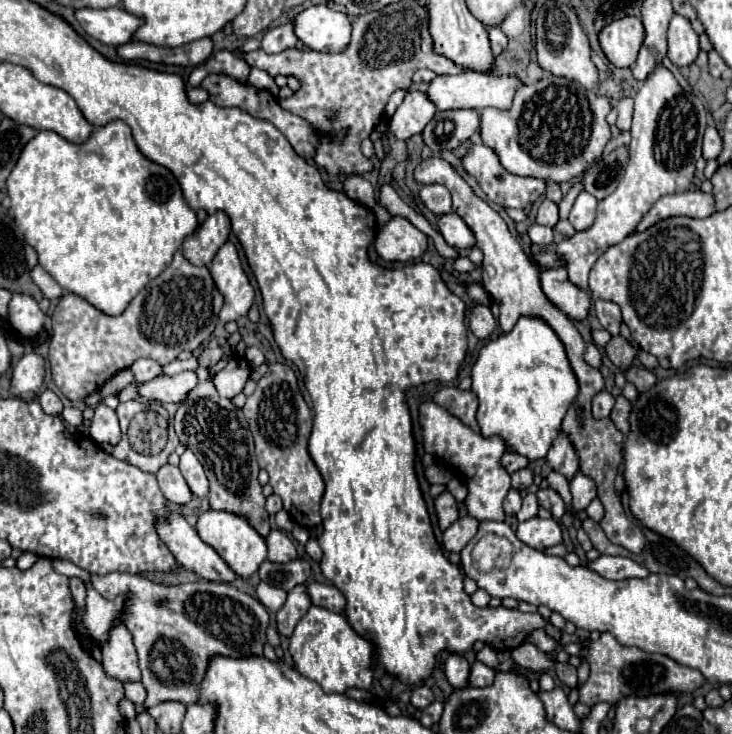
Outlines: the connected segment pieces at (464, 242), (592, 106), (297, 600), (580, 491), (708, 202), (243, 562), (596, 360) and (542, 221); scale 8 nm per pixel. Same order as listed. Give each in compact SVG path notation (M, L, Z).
M454 211L448 213L448 215L438 217L438 229L440 229L442 237L446 239L446 243L456 247L456 249L460 249L460 247L468 247L470 249L470 247L476 245L472 231L464 223L464 219L458 213L454 213Z
M546 75L544 79L532 85L522 85L516 91L510 111L500 111L494 107L480 111L480 119L482 119L480 135L484 145L488 145L498 153L500 163L504 165L506 171L514 175L530 175L544 181L550 179L556 183L564 183L580 177L602 155L606 143L610 141L610 125L606 121L610 109L612 107L608 97L584 89L580 83L570 81L566 77Z
M296 585L290 593L282 609L276 613L276 623L278 623L278 633L290 637L294 633L296 623L306 615L308 607L312 605L310 595L306 591L306 585Z
M578 471L572 479L570 479L570 491L572 491L572 507L576 511L586 509L590 505L590 501L596 497L596 483L584 475L582 471Z
M700 189L696 191L684 191L684 193L676 193L676 195L664 195L662 199L658 199L658 203L646 213L646 217L640 221L640 225L636 227L636 231L644 231L650 225L674 217L674 215L686 215L686 217L710 217L716 211L714 207L714 195L712 193L704 193Z
M206 511L200 515L196 523L196 531L204 543L216 549L216 553L228 563L228 567L238 575L248 579L252 573L258 571L260 563L266 559L266 539L248 523L246 517L228 513L228 511Z
M590 343L590 345L586 347L584 359L586 359L586 363L592 365L594 369L600 369L600 367L602 367L602 355L600 355L600 351L598 351L598 347L596 347L594 343Z
M544 199L542 205L540 205L540 209L538 209L538 217L536 217L538 225L554 227L558 223L558 219L560 219L558 217L558 205L554 201L550 201L550 199Z

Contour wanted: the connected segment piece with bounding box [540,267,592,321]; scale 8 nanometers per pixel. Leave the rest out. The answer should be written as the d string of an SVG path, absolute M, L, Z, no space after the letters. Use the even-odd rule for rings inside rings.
M552 267L540 273L544 293L556 307L560 307L572 319L586 319L592 307L592 295L586 289L580 289L568 279L566 267Z

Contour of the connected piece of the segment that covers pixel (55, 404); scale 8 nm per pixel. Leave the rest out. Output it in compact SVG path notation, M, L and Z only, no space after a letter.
M46 389L46 391L38 397L38 401L40 401L42 409L44 409L48 415L60 415L60 413L62 413L62 401L60 401L60 397L58 397L54 391Z

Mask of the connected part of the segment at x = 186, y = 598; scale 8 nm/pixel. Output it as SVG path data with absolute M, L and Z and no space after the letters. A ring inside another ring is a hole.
M108 573L90 575L90 585L104 599L126 597L118 619L136 635L142 683L148 691L144 701L146 709L164 701L180 701L184 705L196 703L208 663L216 655L232 659L264 655L264 645L268 643L266 629L270 627L268 609L230 583L196 581L162 585L142 575Z

